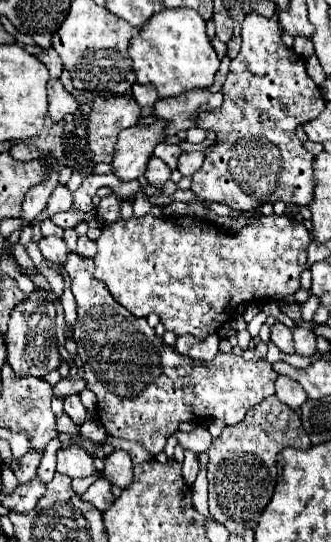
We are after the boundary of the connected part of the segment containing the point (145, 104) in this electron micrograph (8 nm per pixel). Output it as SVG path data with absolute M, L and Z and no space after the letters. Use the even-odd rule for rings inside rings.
M134 83L132 85L132 95L140 103L142 115L152 115L154 103L160 99L158 91L154 91L154 85L138 85L138 83Z

